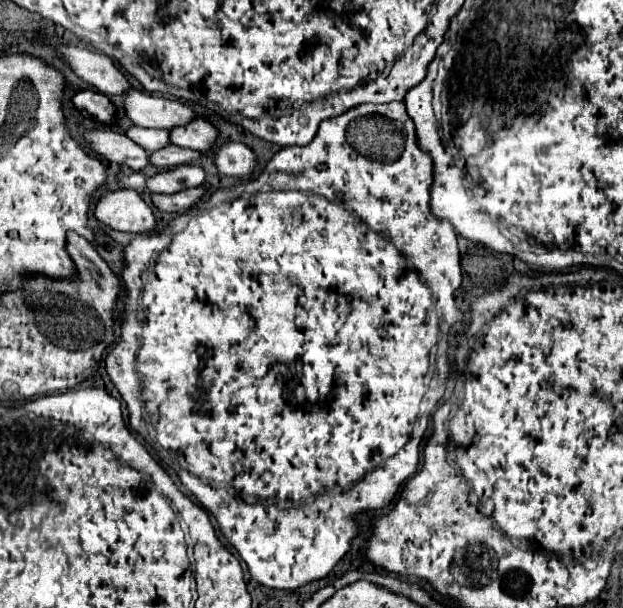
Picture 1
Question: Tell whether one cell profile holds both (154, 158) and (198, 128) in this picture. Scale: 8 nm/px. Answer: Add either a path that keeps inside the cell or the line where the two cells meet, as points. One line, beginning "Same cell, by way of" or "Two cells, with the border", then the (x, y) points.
Two cells, with the border (170, 144), (179, 147), (189, 148), (201, 153)

